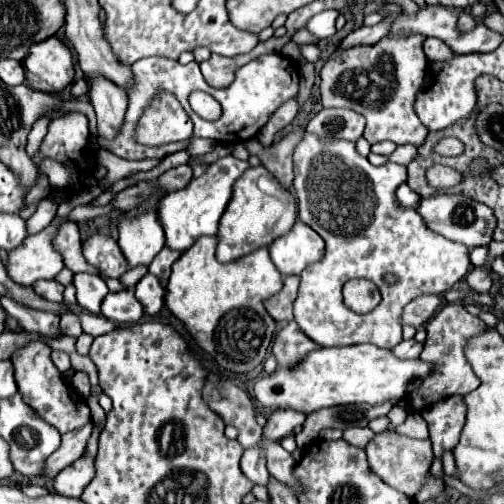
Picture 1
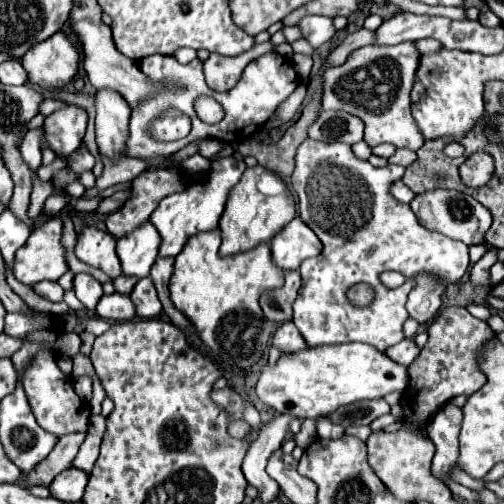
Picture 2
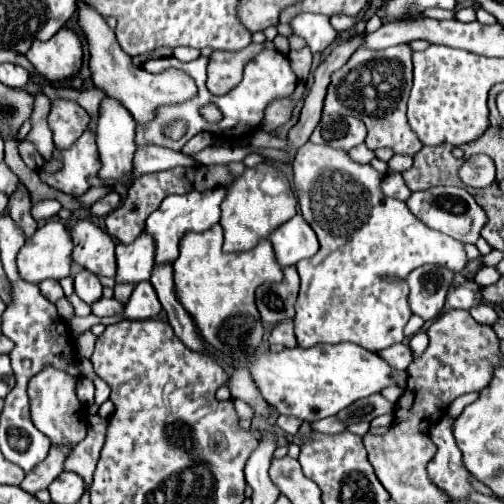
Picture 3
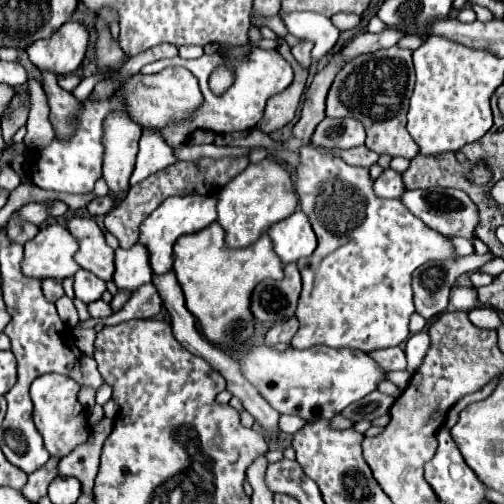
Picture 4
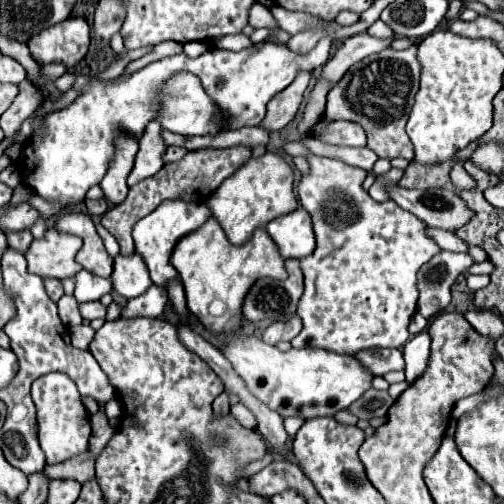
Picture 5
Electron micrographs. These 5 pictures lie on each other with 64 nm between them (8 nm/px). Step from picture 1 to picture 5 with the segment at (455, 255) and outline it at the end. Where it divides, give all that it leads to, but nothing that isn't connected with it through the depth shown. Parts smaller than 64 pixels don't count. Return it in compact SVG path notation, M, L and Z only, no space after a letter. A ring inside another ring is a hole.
M310 156L308 158L310 162L310 174L308 176L302 176L300 180L300 186L298 186L298 198L300 198L300 204L310 212L312 216L312 222L314 222L314 232L316 232L316 250L302 258L300 260L300 266L302 266L302 272L304 272L304 284L306 284L306 290L298 302L298 316L302 318L302 332L292 340L292 346L296 348L324 348L324 350L330 350L330 352L336 352L336 354L356 354L360 350L366 350L366 348L402 348L408 340L410 340L410 334L408 334L408 324L410 324L410 318L414 316L416 312L416 302L418 302L418 286L416 286L416 274L418 270L436 254L440 252L440 248L436 244L432 244L432 240L428 240L424 236L424 228L426 224L422 220L418 220L416 216L412 216L410 212L402 210L396 202L388 200L388 202L376 202L368 196L368 192L362 188L362 182L366 178L366 170L362 168L354 168L354 166L348 166L344 164L342 160L334 160L334 158L320 158L320 156Z

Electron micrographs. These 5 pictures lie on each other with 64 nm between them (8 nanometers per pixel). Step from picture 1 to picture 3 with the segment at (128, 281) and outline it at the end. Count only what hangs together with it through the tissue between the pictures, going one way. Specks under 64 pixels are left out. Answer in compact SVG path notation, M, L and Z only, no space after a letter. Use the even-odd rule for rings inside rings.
M116 284L116 286L114 286L114 298L116 298L118 302L126 304L128 298L130 298L130 294L132 294L132 290L134 290L132 284Z

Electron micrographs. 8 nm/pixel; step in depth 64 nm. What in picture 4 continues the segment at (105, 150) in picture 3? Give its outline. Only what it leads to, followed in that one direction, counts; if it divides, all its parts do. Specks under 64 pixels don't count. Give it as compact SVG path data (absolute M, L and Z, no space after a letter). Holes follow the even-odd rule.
M112 114L104 124L104 170L102 178L108 184L112 196L120 196L130 188L128 178L134 170L134 158L138 154L138 140L142 126L132 122L126 114Z

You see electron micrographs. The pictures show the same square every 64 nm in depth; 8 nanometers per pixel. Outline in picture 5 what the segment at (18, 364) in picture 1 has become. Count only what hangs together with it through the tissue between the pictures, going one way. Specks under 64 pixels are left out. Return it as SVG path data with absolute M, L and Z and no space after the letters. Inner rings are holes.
M60 372L44 374L32 384L32 400L38 410L38 438L46 454L46 466L62 464L88 450L88 438L92 434L90 416L80 400L76 384Z

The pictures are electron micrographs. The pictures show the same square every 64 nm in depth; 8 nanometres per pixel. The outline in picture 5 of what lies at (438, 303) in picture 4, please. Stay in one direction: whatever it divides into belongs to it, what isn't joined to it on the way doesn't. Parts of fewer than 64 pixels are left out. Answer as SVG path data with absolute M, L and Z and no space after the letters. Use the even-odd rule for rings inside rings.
M448 250L438 252L428 264L424 264L418 276L418 312L424 318L432 318L434 314L442 312L450 304L450 288L454 280L472 264L474 262L468 254Z

